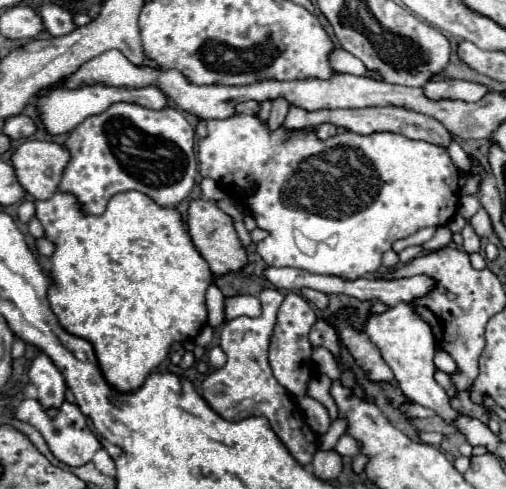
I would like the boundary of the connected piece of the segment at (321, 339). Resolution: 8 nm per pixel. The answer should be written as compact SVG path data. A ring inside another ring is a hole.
M315 325L311 329L311 341L313 341L313 347L327 347L335 357L339 357L339 341L333 327Z

